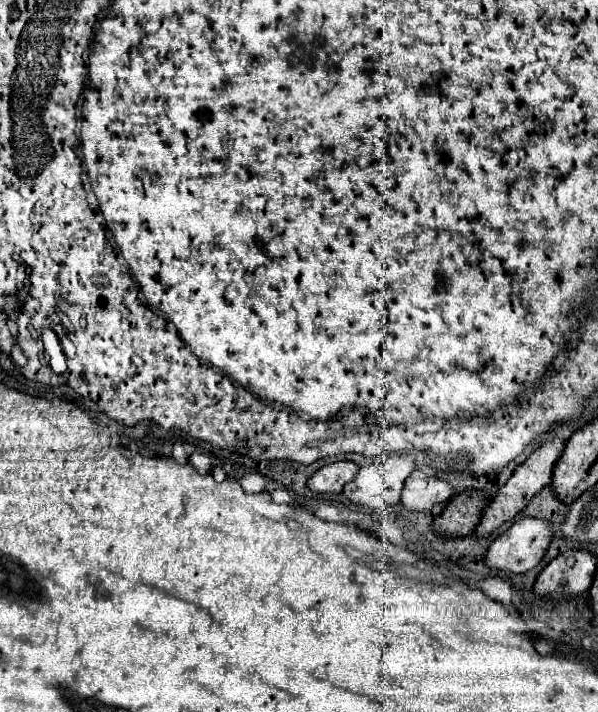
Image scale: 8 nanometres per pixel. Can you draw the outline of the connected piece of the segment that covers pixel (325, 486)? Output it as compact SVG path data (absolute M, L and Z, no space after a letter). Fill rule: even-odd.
M339 461L339 463L331 463L321 467L315 475L309 477L307 487L315 493L335 493L339 495L345 487L345 483L349 483L349 479L357 473L357 465L351 461Z

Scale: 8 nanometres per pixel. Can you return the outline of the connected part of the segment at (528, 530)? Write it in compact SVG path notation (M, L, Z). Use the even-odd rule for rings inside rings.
M521 519L499 535L485 553L485 565L511 573L527 573L539 565L551 543L543 519Z

